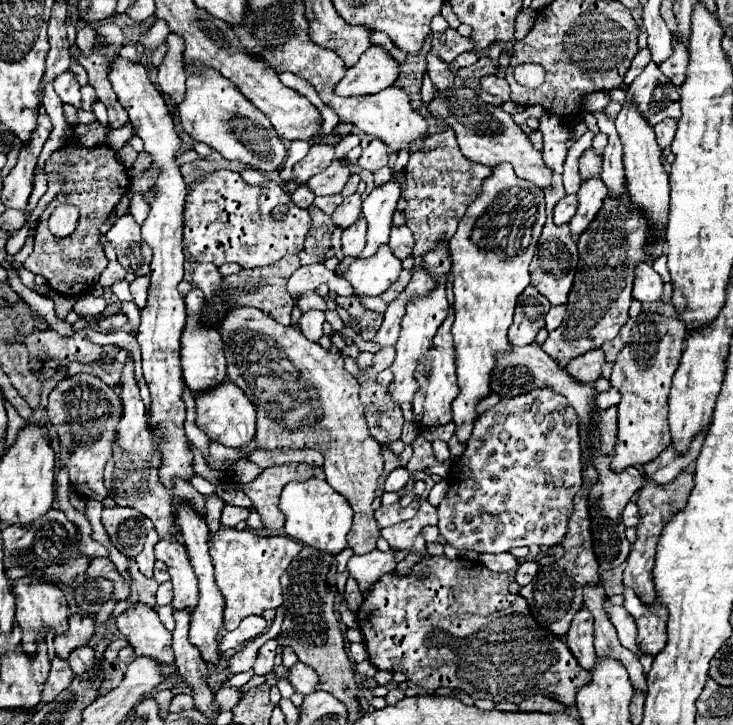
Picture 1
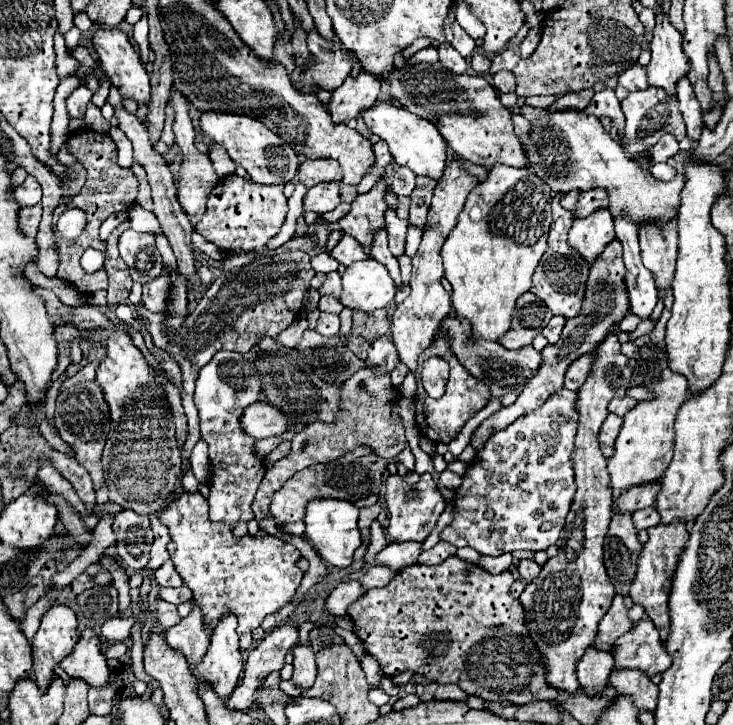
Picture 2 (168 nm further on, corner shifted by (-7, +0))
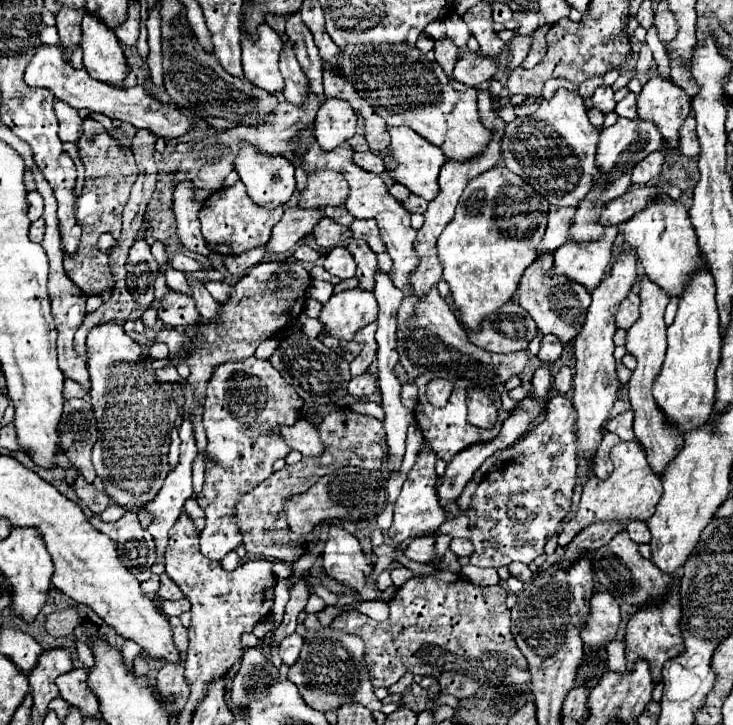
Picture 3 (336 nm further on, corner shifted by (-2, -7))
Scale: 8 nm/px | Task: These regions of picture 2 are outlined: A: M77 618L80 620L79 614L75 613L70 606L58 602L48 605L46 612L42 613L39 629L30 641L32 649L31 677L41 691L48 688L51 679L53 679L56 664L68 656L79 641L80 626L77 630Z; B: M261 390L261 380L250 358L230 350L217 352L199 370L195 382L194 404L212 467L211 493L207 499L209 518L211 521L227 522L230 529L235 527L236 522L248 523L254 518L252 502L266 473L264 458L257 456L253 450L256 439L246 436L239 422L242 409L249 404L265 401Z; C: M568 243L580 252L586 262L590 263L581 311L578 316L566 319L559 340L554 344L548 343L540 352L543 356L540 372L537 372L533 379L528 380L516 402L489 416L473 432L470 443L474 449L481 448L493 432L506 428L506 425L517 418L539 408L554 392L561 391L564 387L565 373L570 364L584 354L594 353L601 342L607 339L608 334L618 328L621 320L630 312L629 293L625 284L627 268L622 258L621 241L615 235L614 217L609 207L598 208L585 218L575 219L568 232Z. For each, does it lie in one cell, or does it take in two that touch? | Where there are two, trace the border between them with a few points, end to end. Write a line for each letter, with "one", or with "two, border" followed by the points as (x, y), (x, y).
A: one
B: one
C: two, border (616, 237), (604, 246), (591, 263)

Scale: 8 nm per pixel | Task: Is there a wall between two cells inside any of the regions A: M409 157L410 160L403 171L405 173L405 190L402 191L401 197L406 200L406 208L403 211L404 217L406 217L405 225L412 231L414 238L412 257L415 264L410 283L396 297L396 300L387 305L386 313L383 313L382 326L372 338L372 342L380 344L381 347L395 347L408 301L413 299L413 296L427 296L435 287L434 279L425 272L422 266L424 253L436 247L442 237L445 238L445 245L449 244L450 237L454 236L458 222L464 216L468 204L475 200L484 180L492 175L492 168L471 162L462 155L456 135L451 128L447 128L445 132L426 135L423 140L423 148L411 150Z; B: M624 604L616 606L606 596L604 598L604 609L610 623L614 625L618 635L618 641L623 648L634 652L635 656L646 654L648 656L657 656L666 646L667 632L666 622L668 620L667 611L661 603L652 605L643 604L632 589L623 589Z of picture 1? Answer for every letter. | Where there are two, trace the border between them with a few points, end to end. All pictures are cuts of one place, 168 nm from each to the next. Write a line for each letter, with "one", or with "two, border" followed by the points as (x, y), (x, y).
A: one
B: two, border (623, 605), (634, 620), (636, 645), (641, 653)

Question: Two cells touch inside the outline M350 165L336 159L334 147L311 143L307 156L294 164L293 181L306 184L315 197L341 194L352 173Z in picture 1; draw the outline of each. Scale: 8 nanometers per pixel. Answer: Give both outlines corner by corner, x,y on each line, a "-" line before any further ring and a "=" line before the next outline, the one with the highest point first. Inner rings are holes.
311,143
310,151
303,160
294,164
293,181
299,185
306,184
306,181
328,168
336,159
334,147
327,144
=
335,159
328,168
311,176
306,181
306,186
315,194
315,197
341,194
352,173
350,172
350,165
343,159

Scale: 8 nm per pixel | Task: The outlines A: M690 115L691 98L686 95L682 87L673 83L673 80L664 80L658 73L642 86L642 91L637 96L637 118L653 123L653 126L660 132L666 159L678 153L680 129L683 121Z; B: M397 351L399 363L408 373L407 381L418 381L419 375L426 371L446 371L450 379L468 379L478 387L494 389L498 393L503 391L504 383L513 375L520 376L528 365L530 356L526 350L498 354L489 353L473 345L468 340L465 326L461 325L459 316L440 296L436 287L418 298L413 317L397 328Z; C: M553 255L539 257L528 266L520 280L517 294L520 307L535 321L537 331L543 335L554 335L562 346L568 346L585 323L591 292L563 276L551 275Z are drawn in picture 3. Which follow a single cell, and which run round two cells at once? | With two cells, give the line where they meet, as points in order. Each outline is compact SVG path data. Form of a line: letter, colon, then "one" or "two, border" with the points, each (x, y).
A: one
B: one
C: one

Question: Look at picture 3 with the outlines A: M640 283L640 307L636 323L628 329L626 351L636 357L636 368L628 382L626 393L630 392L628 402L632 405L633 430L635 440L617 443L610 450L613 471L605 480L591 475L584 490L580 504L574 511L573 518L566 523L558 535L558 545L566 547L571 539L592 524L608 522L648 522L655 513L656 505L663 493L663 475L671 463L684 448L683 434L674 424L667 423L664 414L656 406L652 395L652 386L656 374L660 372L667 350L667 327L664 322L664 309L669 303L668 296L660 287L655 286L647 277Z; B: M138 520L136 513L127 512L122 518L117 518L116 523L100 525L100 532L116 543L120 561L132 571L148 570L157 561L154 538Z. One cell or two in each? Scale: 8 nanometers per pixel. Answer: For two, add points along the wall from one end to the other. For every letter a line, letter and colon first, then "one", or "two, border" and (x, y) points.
A: two, border (635, 440), (643, 451), (648, 466), (660, 476)
B: one

